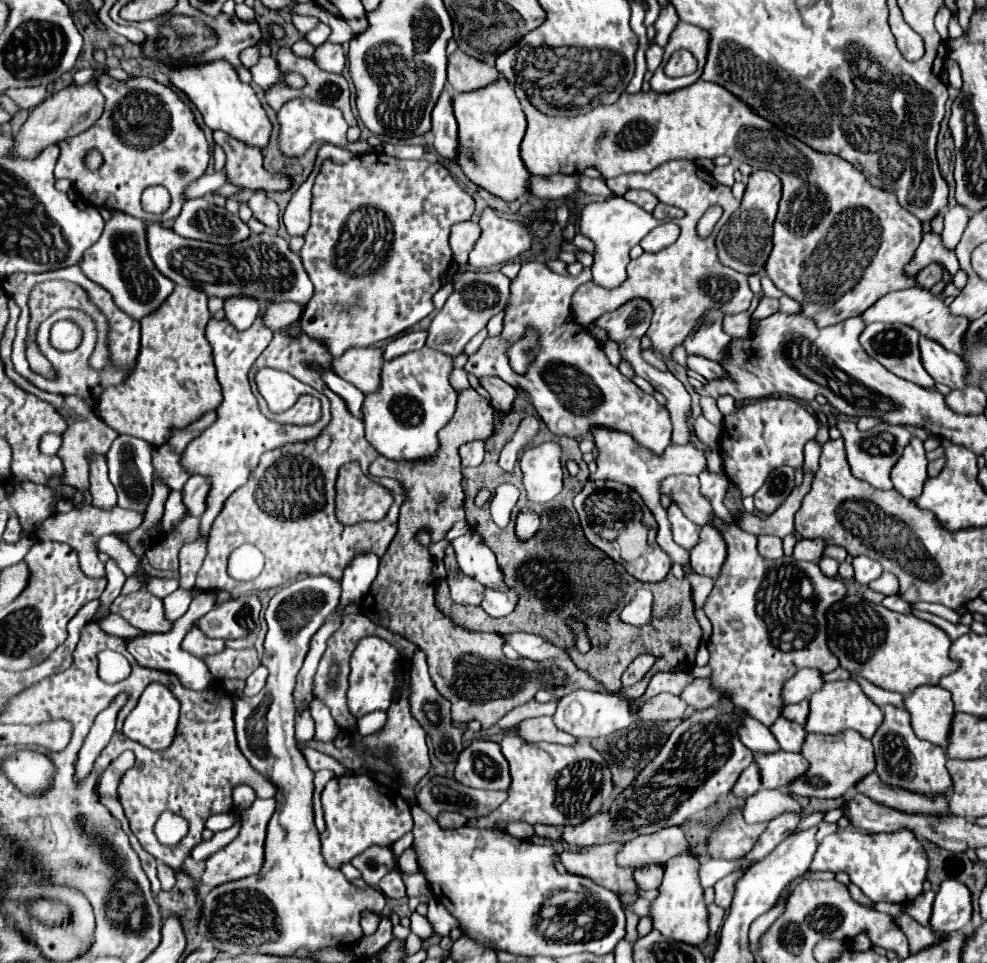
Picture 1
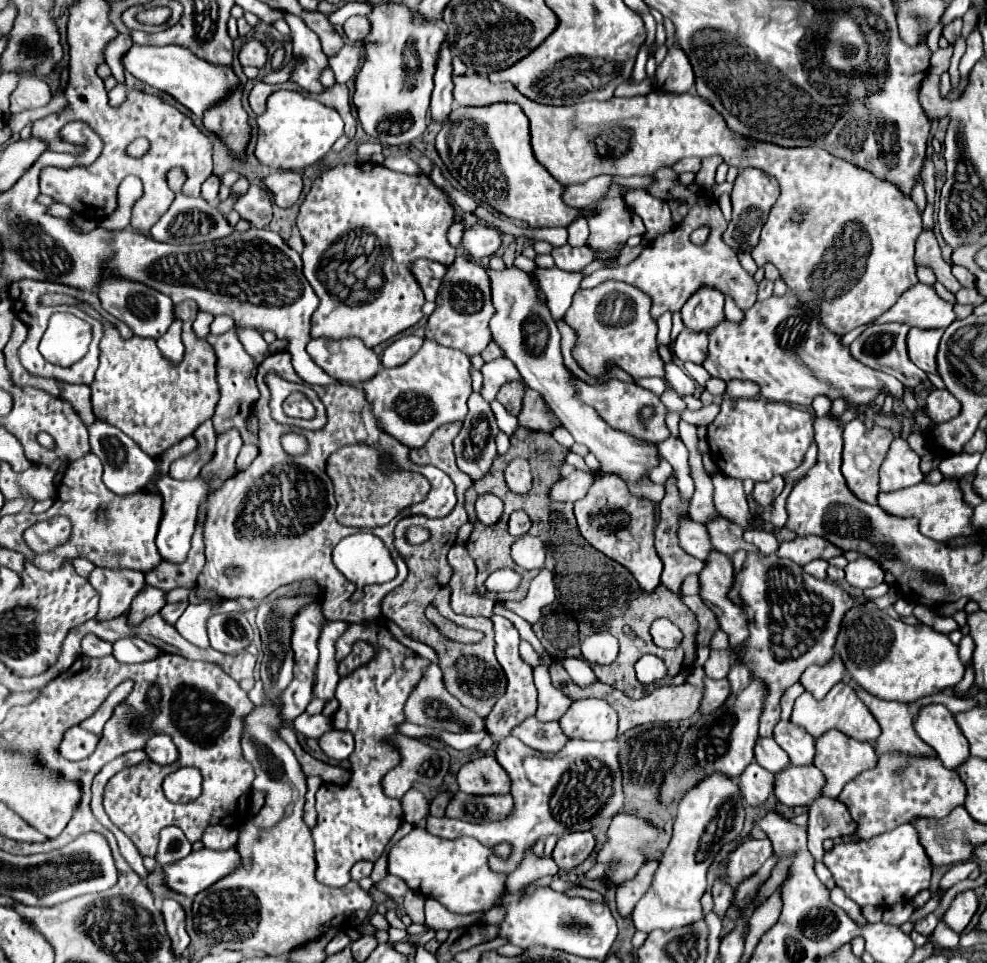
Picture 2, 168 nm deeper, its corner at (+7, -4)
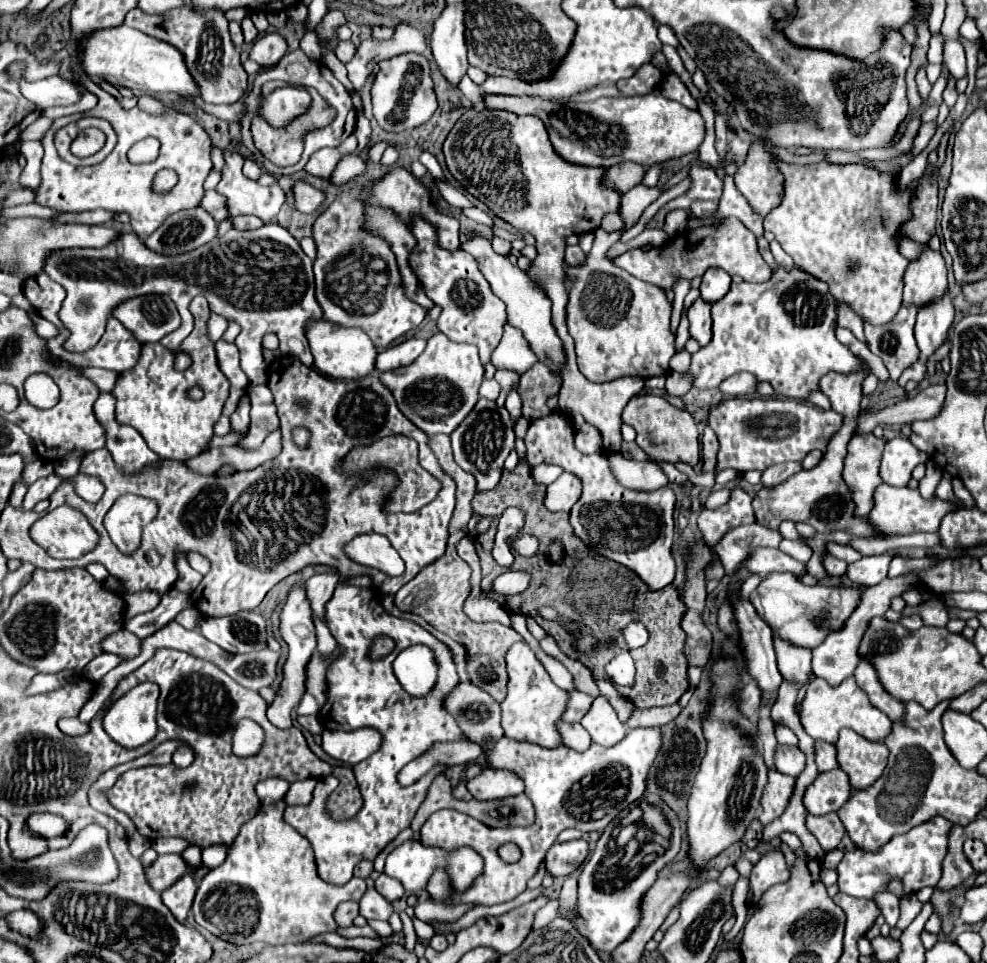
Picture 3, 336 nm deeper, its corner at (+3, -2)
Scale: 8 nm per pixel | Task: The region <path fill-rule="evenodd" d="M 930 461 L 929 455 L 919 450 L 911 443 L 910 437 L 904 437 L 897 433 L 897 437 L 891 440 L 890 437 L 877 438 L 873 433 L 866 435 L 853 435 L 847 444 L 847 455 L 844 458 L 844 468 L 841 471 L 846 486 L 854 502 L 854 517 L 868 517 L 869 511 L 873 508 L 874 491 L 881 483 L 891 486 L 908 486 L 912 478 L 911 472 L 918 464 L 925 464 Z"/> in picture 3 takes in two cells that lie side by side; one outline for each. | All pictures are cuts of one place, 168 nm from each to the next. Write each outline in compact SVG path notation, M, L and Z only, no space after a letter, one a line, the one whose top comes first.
M873 433L853 435L847 444L847 455L841 471L854 502L854 517L868 517L873 508L874 491L883 483L880 462L887 436L877 438Z
M897 433L891 440L887 437L882 460L880 462L880 475L883 483L896 487L908 486L912 478L911 472L918 464L930 461L929 455L919 450L911 443L910 437Z

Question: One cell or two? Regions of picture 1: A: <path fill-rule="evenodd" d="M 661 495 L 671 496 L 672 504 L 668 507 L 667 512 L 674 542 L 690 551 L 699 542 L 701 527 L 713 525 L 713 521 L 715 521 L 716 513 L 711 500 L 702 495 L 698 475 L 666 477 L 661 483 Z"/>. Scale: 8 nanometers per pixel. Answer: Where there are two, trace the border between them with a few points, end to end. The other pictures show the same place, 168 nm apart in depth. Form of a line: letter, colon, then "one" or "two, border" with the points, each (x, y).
A: two, border (672, 501), (679, 506), (681, 511), (693, 523), (700, 527)

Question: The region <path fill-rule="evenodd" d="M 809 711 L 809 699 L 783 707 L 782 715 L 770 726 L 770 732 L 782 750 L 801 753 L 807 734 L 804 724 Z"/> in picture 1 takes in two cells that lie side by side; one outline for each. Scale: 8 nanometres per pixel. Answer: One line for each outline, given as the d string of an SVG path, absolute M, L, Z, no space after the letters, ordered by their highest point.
M805 699L795 704L785 705L781 716L804 726L808 719L809 711L809 699Z
M780 715L776 722L770 726L770 732L782 750L801 753L807 734L804 726Z

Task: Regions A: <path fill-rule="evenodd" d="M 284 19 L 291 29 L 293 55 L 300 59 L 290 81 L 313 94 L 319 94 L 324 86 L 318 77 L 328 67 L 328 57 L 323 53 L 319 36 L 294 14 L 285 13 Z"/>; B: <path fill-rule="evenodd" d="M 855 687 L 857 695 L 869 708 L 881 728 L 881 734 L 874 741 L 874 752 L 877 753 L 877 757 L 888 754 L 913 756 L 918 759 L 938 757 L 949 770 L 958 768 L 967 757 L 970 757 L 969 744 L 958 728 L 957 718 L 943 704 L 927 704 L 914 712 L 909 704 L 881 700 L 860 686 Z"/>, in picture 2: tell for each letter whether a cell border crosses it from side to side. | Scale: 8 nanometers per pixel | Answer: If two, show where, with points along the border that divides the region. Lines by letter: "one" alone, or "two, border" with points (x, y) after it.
A: one
B: two, border (915, 712), (912, 720), (913, 731), (935, 752), (936, 756)

